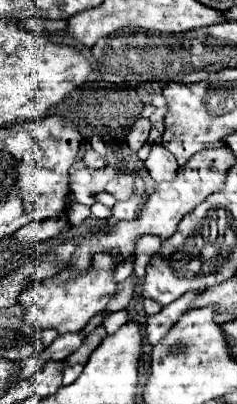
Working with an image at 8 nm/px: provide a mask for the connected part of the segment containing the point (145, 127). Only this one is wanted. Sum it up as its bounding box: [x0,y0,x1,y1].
[127,119,151,151]

